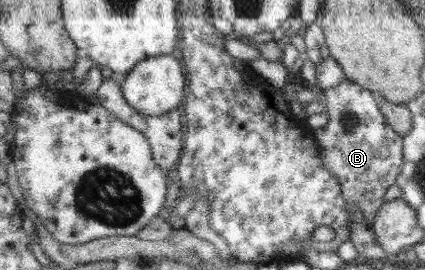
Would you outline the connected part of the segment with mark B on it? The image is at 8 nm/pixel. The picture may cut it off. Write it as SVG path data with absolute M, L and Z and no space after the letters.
M343 78L338 85L326 88L320 93L321 100L326 104L328 122L324 128L311 130L315 145L318 147L318 152L320 152L318 157L324 163L324 167L328 169L328 173L336 177L347 215L348 212L351 212L348 209L349 206L355 204L363 214L366 225L371 228L374 216L376 216L380 205L383 203L386 189L395 184L395 179L400 173L400 167L402 167L402 137L393 132L385 122L372 98L373 94L358 84Z

